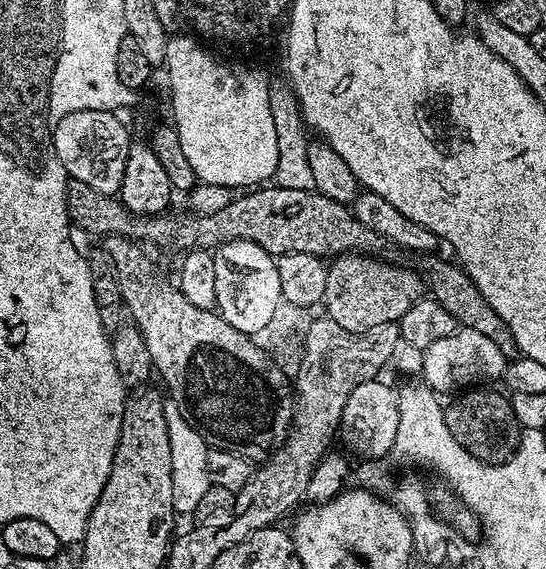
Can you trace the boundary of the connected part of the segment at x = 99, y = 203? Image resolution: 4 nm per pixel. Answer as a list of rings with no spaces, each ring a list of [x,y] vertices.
[[[78,179],[66,182],[65,200],[70,224],[85,230],[92,237],[122,235],[134,241],[146,239],[149,243],[161,243],[165,235],[170,235],[174,245],[184,249],[216,249],[234,238],[250,239],[274,257],[286,255],[288,251],[336,257],[346,254],[347,249],[360,248],[357,246],[367,238],[365,228],[346,204],[322,195],[316,189],[304,191],[265,185],[238,194],[232,203],[215,213],[189,217],[193,219],[186,223],[180,223],[177,219],[169,220],[165,213],[156,217],[133,215],[120,198],[100,195],[91,189],[91,185],[83,185],[83,181]]]

